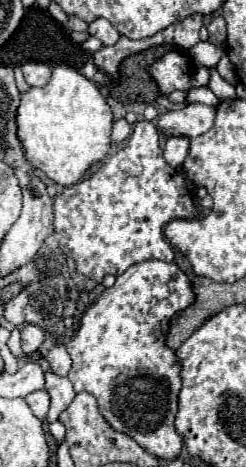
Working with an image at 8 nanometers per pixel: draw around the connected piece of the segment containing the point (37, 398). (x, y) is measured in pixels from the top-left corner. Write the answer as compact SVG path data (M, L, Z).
M44 390L42 392L30 392L26 396L26 402L36 416L42 416L42 420L46 418L46 412L48 412L48 406L50 406L50 396Z

